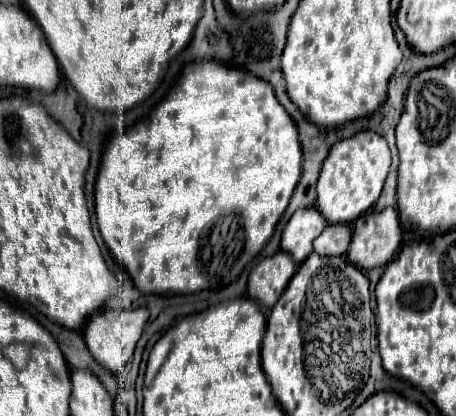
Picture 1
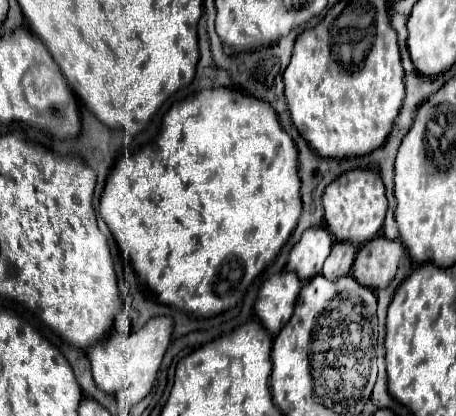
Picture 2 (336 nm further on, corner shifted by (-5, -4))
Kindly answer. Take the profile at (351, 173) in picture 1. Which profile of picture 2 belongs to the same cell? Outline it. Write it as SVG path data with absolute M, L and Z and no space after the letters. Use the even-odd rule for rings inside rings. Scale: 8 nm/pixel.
M372 169L348 171L346 175L340 175L338 179L334 179L334 183L330 183L330 187L326 187L322 205L324 205L326 229L338 241L350 241L352 245L362 245L362 243L374 239L380 233L382 223L384 223L388 201L384 195L382 177Z

